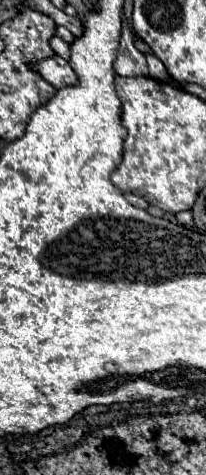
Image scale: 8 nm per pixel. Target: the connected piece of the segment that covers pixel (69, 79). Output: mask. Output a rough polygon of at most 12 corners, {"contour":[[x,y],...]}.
{"contour":[[58,55],[28,67],[54,89],[76,83],[72,67]]}

